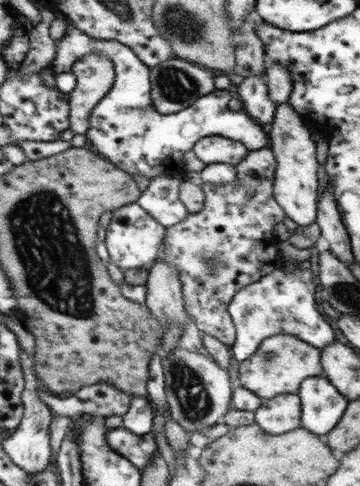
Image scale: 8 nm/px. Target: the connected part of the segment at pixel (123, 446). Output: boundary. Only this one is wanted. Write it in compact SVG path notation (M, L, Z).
M124 427L110 428L106 436L109 445L134 466L138 465L138 470L148 469L157 459L158 450L153 432L136 434Z

